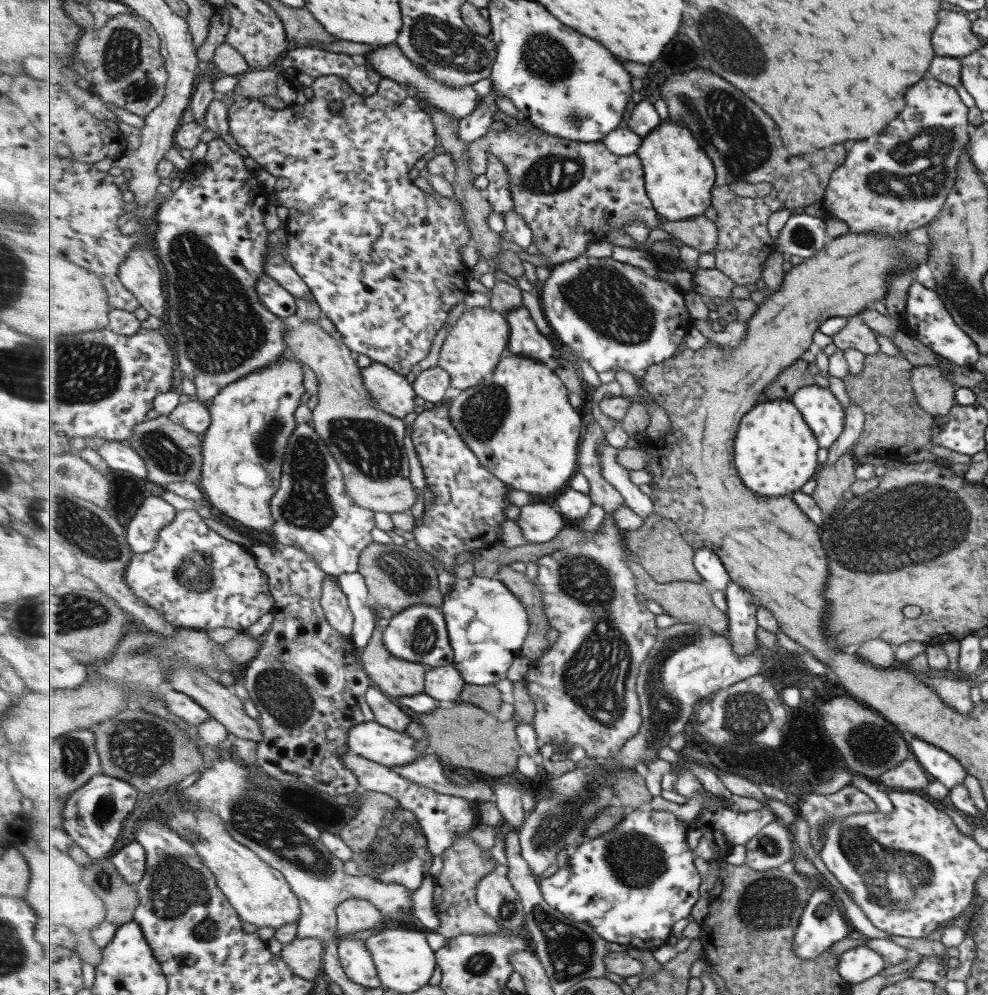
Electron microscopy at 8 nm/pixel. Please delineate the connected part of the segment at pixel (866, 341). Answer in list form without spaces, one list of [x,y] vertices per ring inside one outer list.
[[[852,319],[846,322],[837,334],[829,336],[831,342],[839,349],[855,348],[866,356],[877,356],[879,343],[875,339],[875,331],[867,328],[861,321]]]

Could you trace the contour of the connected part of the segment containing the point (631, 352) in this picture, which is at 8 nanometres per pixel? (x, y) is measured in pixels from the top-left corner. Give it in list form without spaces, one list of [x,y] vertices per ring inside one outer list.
[[[586,255],[579,256],[577,259],[568,261],[567,263],[558,264],[551,270],[550,275],[543,283],[542,296],[540,297],[541,310],[545,315],[546,321],[549,323],[552,332],[555,332],[558,338],[568,345],[573,354],[577,354],[579,358],[587,360],[597,372],[621,372],[627,370],[631,374],[641,376],[649,367],[659,363],[665,363],[666,360],[673,359],[684,347],[687,333],[693,327],[693,318],[685,306],[684,293],[679,292],[675,286],[671,286],[667,280],[661,280],[658,275],[651,276],[649,271],[641,267],[633,266],[624,262],[615,260],[612,256],[609,258],[587,258]]]

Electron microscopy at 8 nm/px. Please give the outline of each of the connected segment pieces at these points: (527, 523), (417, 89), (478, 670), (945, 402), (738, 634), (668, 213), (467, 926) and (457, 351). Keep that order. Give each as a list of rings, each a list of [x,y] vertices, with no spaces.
[[[534,501],[520,507],[516,524],[529,543],[545,543],[565,532],[562,512],[548,501]]]
[[[398,45],[395,46],[385,46],[377,52],[373,52],[369,56],[369,60],[365,58],[362,60],[364,63],[369,61],[369,67],[376,72],[379,72],[383,78],[388,78],[388,80],[395,80],[398,84],[402,84],[412,96],[415,96],[417,100],[421,99],[422,102],[426,102],[428,106],[432,108],[438,108],[442,112],[449,112],[452,116],[456,118],[466,119],[467,116],[473,116],[474,111],[478,108],[480,100],[483,99],[477,96],[475,90],[470,86],[465,86],[464,88],[448,88],[446,85],[440,84],[435,81],[433,77],[429,77],[427,73],[422,72],[401,49]]]
[[[473,575],[469,578],[455,578],[454,584],[449,587],[448,594],[444,595],[443,605],[440,607],[443,610],[447,620],[447,626],[450,632],[450,641],[454,648],[454,664],[458,667],[463,674],[463,679],[466,683],[480,685],[481,687],[491,687],[493,684],[497,684],[499,680],[505,680],[507,678],[507,672],[513,664],[515,658],[521,656],[523,644],[526,643],[527,636],[530,635],[530,615],[527,609],[522,604],[522,601],[502,582],[496,577],[481,577],[479,575]]]
[[[927,365],[912,366],[910,383],[919,408],[934,419],[945,416],[954,405],[954,385],[937,368]]]
[[[733,580],[729,582],[725,594],[730,617],[730,630],[727,635],[740,656],[750,656],[760,645],[757,636],[757,606],[753,602],[753,595]]]
[[[667,119],[645,136],[637,153],[646,170],[646,192],[663,218],[679,222],[707,212],[712,205],[717,172],[691,128]]]
[[[459,834],[453,846],[447,848],[442,854],[443,872],[433,878],[433,911],[439,918],[439,926],[435,930],[441,934],[447,942],[464,934],[490,935],[500,933],[503,928],[499,926],[497,919],[487,914],[477,900],[477,885],[485,875],[491,871],[498,871],[497,864],[492,857],[490,850],[483,850],[471,836]]]
[[[493,307],[464,310],[457,324],[448,332],[439,352],[438,365],[451,375],[452,387],[459,390],[477,386],[488,380],[497,370],[502,358],[509,351],[510,322]]]

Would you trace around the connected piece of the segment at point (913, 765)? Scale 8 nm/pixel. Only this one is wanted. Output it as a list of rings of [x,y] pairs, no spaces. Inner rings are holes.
[[[908,755],[899,764],[875,778],[883,790],[918,792],[925,790],[929,783],[929,776],[919,766],[913,756]]]

